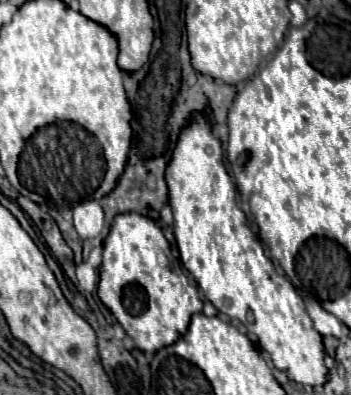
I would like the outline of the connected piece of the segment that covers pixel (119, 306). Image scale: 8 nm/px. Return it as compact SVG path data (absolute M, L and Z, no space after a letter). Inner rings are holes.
M120 213L114 217L110 233L104 239L98 297L112 311L134 345L148 353L178 341L186 333L192 315L202 311L198 289L172 257L162 229L138 213Z

